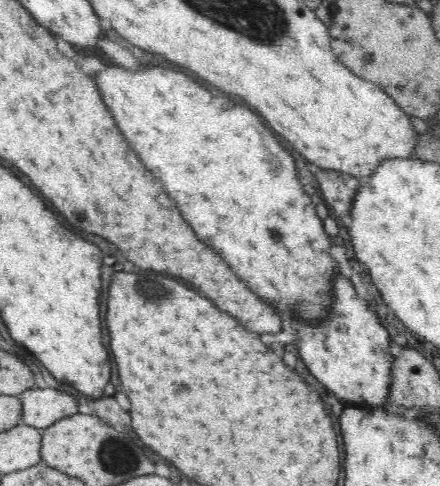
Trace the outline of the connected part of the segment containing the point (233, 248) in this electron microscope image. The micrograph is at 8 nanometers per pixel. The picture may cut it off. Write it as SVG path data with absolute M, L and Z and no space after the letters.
M108 64L107 68L93 76L94 82L98 86L99 93L101 97L103 97L103 101L105 105L111 109L111 115L115 117L115 121L117 121L117 125L119 125L119 129L121 129L121 133L131 141L131 147L137 151L137 155L139 155L139 159L145 163L145 167L163 183L163 187L167 189L167 193L177 201L177 205L179 205L179 211L181 211L181 215L185 217L185 219L189 219L189 225L193 227L193 231L197 233L197 237L201 239L201 241L205 241L207 245L211 245L213 249L217 249L219 253L221 253L221 257L227 261L227 265L231 265L231 269L235 271L236 275L239 275L249 287L251 287L251 291L255 291L257 296L261 297L261 299L273 299L273 301L265 301L271 308L275 308L275 312L285 313L285 311L291 311L291 313L295 313L295 309L299 311L299 315L301 317L307 317L307 319L323 319L325 317L325 313L327 313L327 303L329 303L329 297L331 297L331 289L333 289L333 299L334 299L334 283L335 283L335 273L337 273L337 263L333 261L333 256L331 256L331 247L333 247L333 242L331 242L331 237L324 231L323 221L318 217L317 212L315 211L315 206L311 202L311 198L308 194L303 190L303 185L299 182L299 175L297 173L297 169L295 169L295 160L293 156L283 146L277 138L273 136L273 133L263 125L263 121L261 121L261 117L257 117L251 109L247 109L247 107L241 107L241 105L235 105L233 101L229 101L227 97L215 97L211 91L207 91L205 87L201 87L195 79L191 79L191 77L187 77L185 73L177 73L177 71L171 71L171 69L163 69L163 67L153 67L153 65L149 65L149 67L143 67L143 69L139 69L139 71L133 71L133 69L125 69L125 67Z

